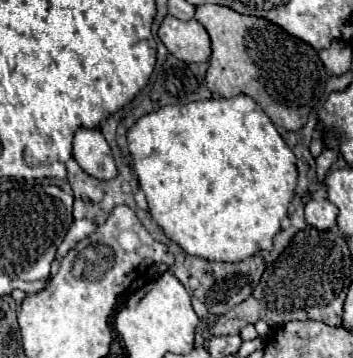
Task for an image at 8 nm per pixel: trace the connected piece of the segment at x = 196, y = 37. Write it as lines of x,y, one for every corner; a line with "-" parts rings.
165,16
157,34
167,50
179,60
207,62
211,56
209,34
197,20
177,20
175,16

